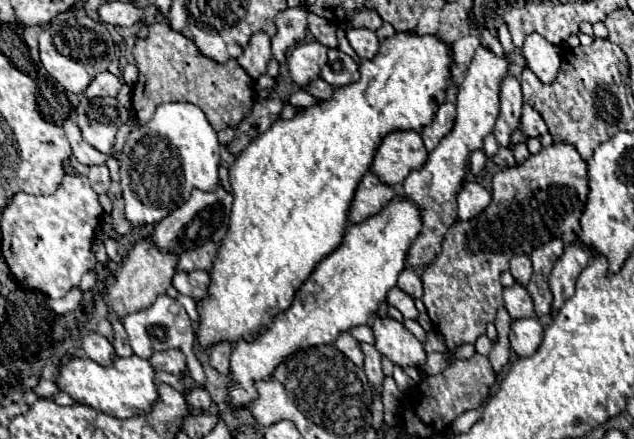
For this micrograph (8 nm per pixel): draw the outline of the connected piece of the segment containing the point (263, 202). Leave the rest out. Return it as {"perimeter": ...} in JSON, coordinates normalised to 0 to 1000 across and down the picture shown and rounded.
{"perimeter":[[[623,73],[617,87],[604,87],[601,91],[601,109],[595,118],[591,132],[585,137],[569,137],[566,146],[566,182],[535,196],[525,210],[522,228],[506,228],[491,246],[475,246],[465,269],[459,273],[437,273],[427,282],[427,292],[412,305],[405,319],[399,319],[364,374],[361,383],[361,410],[364,410],[364,428],[368,428],[368,478],[364,478],[364,497],[361,497],[361,519],[352,538],[352,547],[342,560],[342,583],[336,597],[336,610],[330,615],[330,651],[326,651],[326,674],[311,683],[311,711],[314,711],[314,747],[308,752],[311,761],[311,779],[320,797],[326,797],[336,784],[345,779],[361,779],[361,784],[374,784],[377,774],[386,779],[399,779],[412,756],[418,756],[431,724],[440,711],[450,711],[450,702],[459,697],[462,674],[468,665],[468,656],[481,642],[481,633],[487,629],[487,620],[500,606],[500,592],[513,588],[519,574],[525,574],[525,565],[532,565],[532,556],[538,556],[538,538],[544,528],[544,510],[547,510],[547,478],[550,465],[557,456],[560,428],[569,410],[569,401],[582,387],[585,364],[591,355],[591,342],[598,333],[598,323],[623,296],[664,296],[670,287],[677,287],[683,278],[683,264],[689,260],[689,246],[702,232],[705,223],[705,205],[715,191],[711,182],[711,105],[705,96],[699,96],[692,82],[686,77],[655,77],[655,73]]]}

